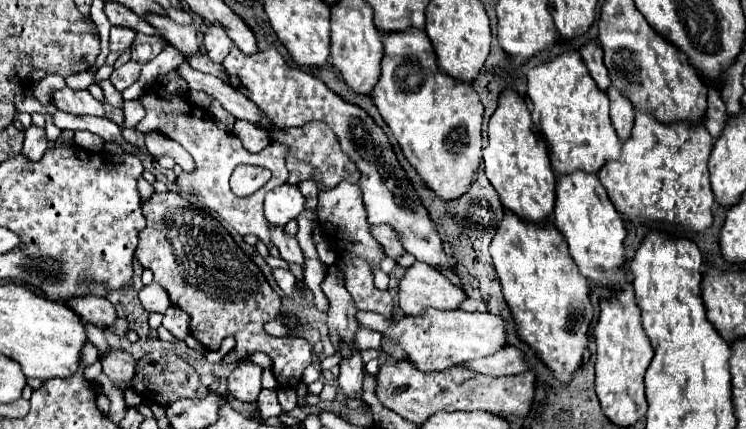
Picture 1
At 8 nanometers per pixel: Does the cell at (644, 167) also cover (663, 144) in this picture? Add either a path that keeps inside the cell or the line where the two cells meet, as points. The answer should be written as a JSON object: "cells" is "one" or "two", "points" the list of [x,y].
{"cells":"one","points":[[655,156]]}

